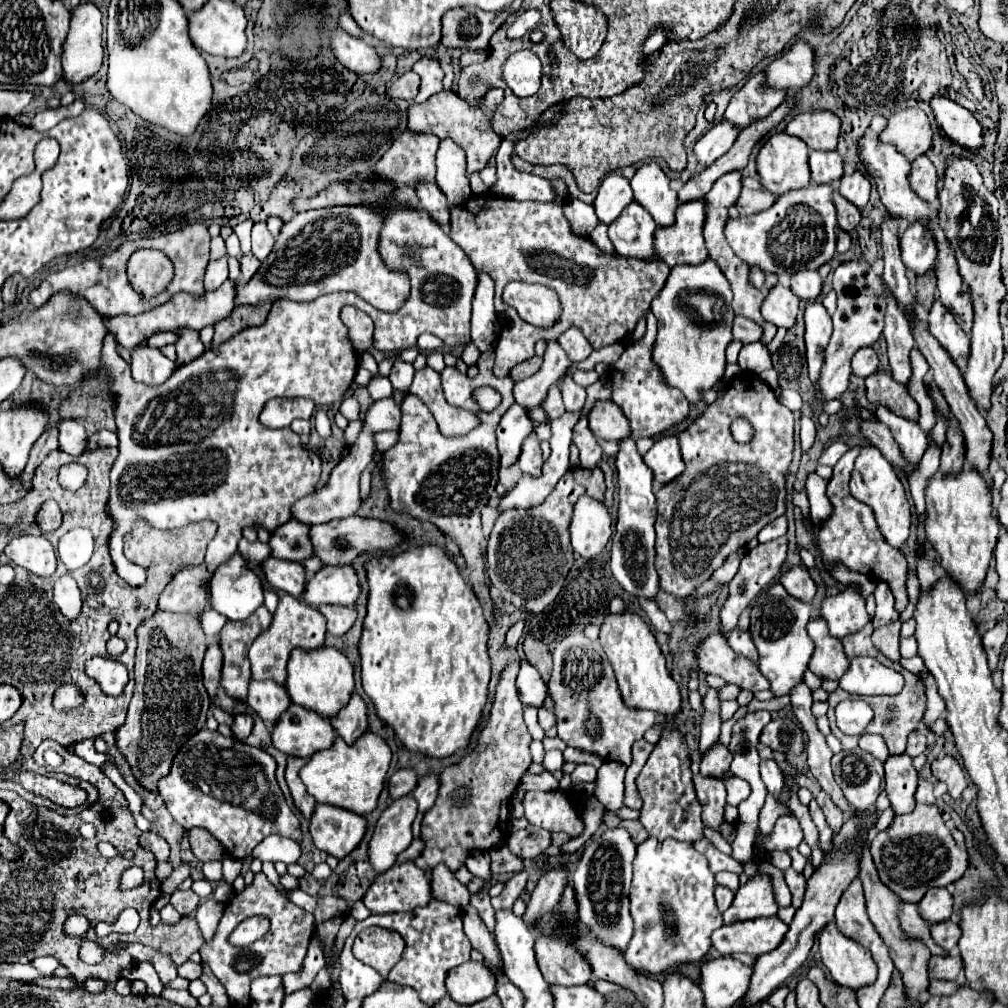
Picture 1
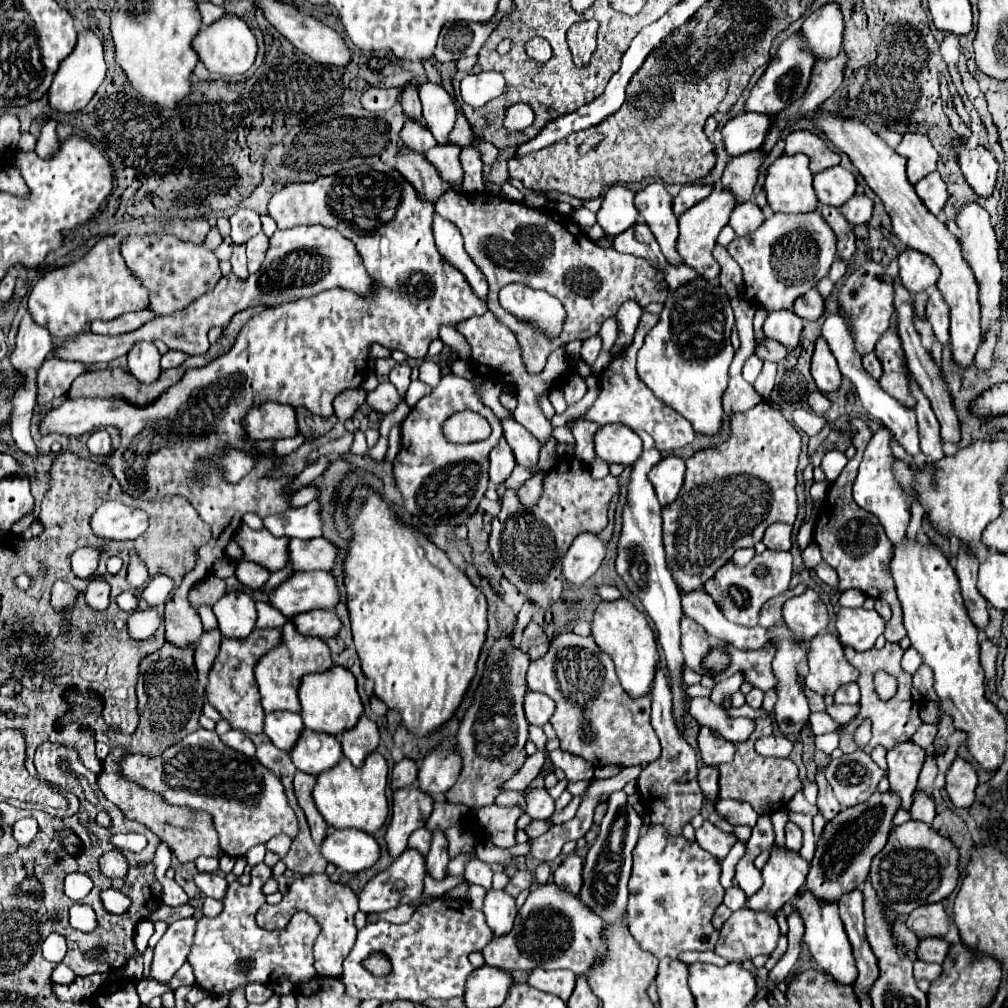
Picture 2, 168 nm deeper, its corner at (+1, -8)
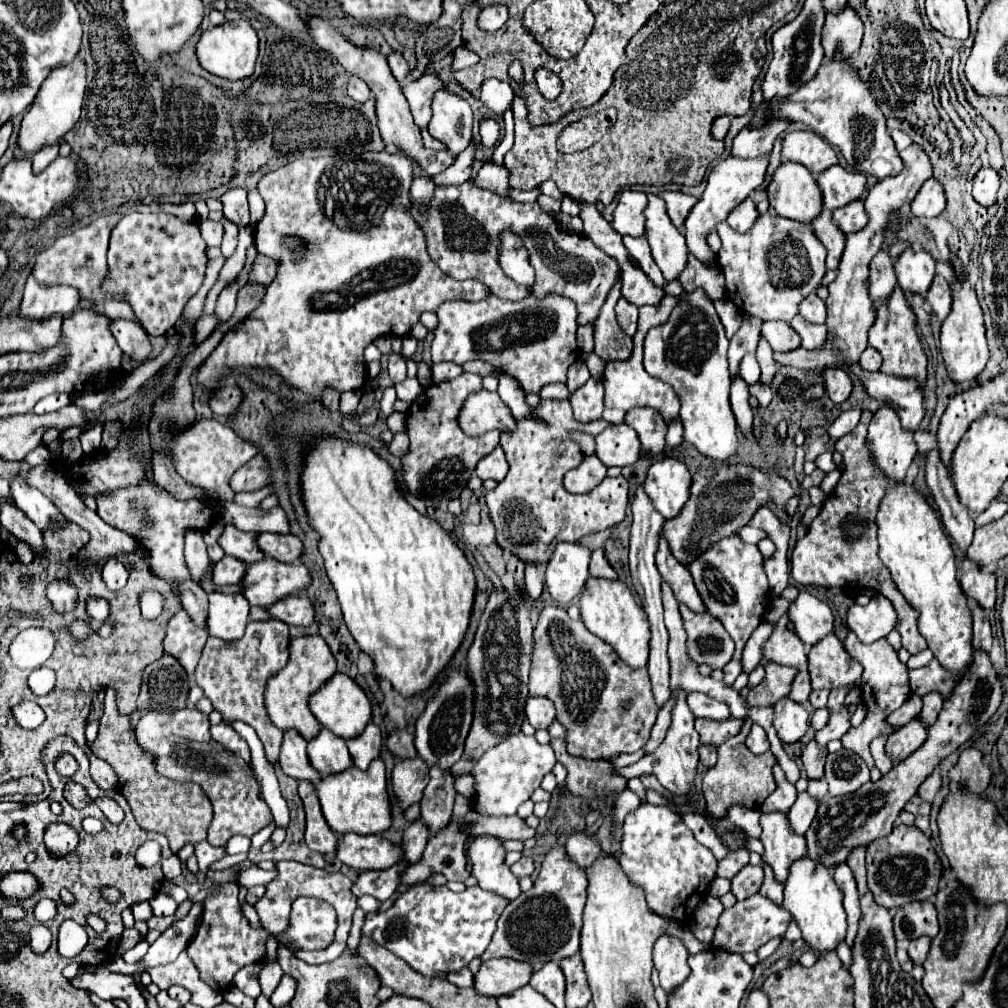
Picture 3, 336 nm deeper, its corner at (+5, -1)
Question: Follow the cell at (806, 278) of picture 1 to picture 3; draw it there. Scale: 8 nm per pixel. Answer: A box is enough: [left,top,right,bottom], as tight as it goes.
[798,293,826,323]

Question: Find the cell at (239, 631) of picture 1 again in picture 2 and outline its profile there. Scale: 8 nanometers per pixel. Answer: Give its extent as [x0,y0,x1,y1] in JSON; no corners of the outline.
[206,628,282,734]

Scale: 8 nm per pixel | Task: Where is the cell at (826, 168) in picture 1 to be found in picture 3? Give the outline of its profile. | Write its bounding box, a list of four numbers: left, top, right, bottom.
[816,165,866,211]

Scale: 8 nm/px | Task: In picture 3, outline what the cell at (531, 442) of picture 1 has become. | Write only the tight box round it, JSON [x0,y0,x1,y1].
[458,389,516,435]

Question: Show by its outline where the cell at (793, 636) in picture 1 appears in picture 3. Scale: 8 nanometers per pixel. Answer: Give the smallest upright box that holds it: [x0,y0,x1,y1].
[774,697,808,743]

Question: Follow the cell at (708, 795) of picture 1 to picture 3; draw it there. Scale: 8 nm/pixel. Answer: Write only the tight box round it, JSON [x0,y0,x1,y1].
[698,745,716,769]

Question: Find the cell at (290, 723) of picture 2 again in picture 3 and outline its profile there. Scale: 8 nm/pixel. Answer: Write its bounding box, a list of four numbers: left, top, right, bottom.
[278,729,320,783]

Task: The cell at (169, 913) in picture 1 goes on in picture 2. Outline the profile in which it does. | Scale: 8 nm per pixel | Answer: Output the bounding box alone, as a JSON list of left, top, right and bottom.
[152,918,196,980]

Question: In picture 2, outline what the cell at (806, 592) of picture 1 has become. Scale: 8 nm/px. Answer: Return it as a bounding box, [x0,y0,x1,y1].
[782,588,828,642]

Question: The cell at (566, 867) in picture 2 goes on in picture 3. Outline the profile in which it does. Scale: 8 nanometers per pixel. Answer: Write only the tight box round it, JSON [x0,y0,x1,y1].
[566,831,600,869]

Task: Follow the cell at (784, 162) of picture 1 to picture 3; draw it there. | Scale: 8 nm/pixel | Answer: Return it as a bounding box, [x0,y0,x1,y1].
[768,163,822,223]

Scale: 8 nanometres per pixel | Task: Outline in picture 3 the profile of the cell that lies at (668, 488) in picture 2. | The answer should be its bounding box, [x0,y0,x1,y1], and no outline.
[644,457,692,519]

